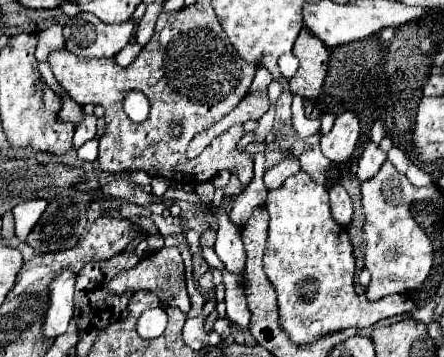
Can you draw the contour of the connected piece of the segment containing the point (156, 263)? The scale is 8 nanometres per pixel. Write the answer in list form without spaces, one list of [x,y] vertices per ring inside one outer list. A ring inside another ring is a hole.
[[[164,246],[158,252],[146,254],[132,270],[122,270],[118,272],[112,280],[104,282],[102,288],[106,288],[110,294],[124,294],[126,290],[138,292],[138,290],[148,290],[160,298],[164,306],[174,306],[180,308],[184,314],[190,312],[190,300],[186,292],[186,280],[184,280],[184,264],[180,258],[180,250],[176,246]]]

